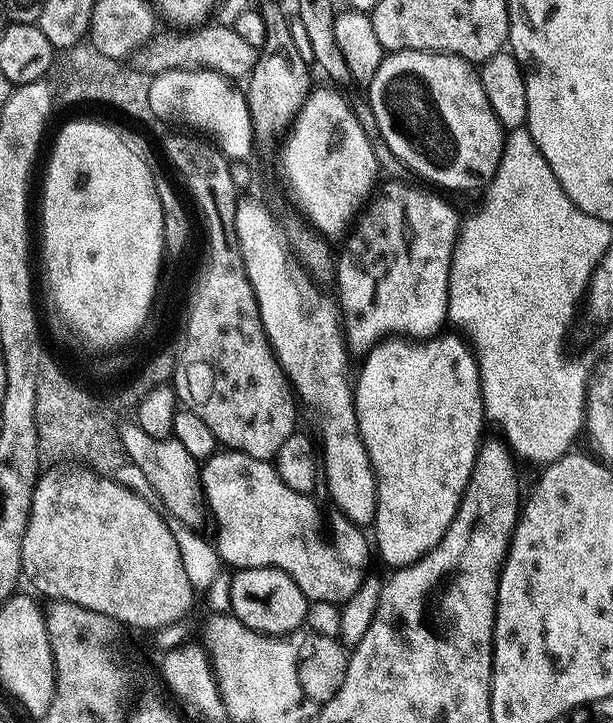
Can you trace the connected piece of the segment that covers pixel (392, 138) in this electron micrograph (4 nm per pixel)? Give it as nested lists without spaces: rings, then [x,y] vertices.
[[[389,52],[378,66],[378,74],[367,84],[366,92],[366,101],[377,119],[379,139],[405,164],[409,173],[417,172],[422,179],[456,192],[483,189],[491,184],[502,159],[506,129],[498,122],[494,110],[490,110],[479,71],[468,61],[448,52]]]

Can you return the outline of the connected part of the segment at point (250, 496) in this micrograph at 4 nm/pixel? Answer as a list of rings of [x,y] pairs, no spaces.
[[[231,450],[217,451],[215,456],[203,461],[200,481],[204,483],[204,495],[210,516],[216,519],[214,543],[225,565],[233,564],[233,569],[277,568],[286,573],[302,590],[308,601],[330,602],[342,605],[360,588],[366,572],[356,564],[347,564],[328,545],[324,532],[320,529],[320,512],[311,495],[290,490],[282,478],[278,478],[275,463],[250,458],[250,454]]]

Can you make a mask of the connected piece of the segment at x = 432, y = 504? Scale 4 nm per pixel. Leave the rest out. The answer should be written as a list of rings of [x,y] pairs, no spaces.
[[[459,335],[443,336],[419,342],[385,339],[367,353],[364,369],[354,380],[356,421],[376,472],[376,548],[392,570],[420,560],[446,534],[474,470],[474,458],[482,439],[480,431],[486,425],[484,397],[480,395],[480,365],[473,349]]]

